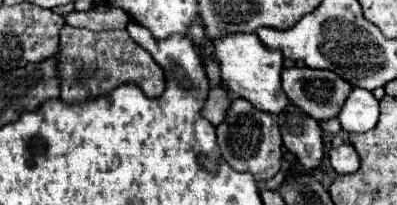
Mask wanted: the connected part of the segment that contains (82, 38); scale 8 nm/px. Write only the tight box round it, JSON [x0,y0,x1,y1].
[56,24,166,104]

